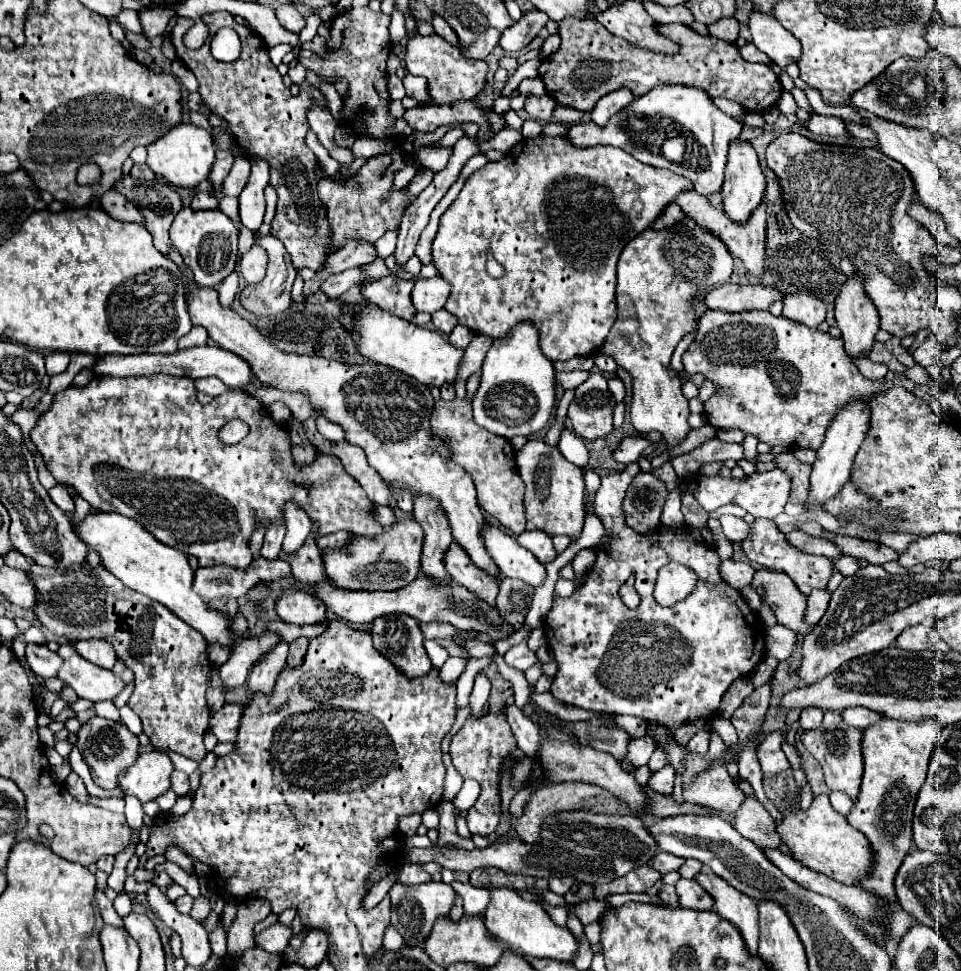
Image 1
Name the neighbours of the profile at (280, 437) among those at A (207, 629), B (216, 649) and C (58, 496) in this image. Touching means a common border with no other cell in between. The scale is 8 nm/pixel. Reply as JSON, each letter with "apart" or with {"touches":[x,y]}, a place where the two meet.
{"A":{"touches":[144,528]},"B":"apart","C":{"touches":[65,485]}}

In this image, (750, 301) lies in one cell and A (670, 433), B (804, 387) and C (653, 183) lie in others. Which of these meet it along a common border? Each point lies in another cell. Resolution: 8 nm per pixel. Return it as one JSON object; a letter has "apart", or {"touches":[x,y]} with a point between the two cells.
{"A":{"touches":[714,288]},"B":{"touches":[737,312]},"C":"apart"}

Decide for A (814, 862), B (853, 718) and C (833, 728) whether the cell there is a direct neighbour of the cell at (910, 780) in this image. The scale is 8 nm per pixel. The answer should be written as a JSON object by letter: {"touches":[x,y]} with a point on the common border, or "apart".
{"A":{"touches":[870,846]},"B":{"touches":[873,724]},"C":{"touches":[863,766]}}

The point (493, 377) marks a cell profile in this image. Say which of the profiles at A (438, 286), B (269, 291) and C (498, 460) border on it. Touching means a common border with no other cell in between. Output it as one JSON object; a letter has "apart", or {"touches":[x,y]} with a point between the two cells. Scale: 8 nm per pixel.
{"A":"apart","B":"apart","C":{"touches":[485,428]}}

